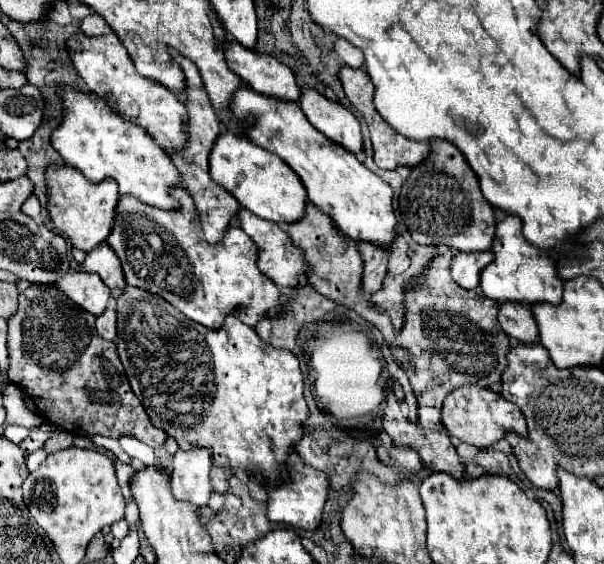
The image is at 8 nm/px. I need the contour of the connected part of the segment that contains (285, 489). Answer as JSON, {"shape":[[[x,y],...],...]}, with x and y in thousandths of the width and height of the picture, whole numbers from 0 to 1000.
{"shape":[[[488,800],[478,803],[478,856],[465,856],[465,863],[442,863],[442,917],[452,927],[482,931],[488,938],[525,938],[531,927],[535,895],[545,874],[545,849],[531,842],[528,832],[502,821]]]}

